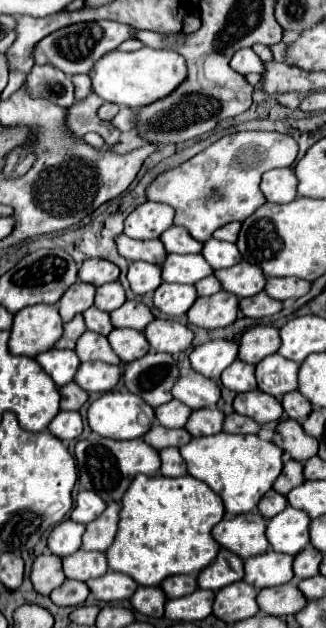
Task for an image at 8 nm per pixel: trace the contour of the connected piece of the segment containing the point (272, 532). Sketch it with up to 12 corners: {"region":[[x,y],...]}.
{"region":[[288,505],[268,521],[274,551],[294,557],[310,543],[310,517]]}

